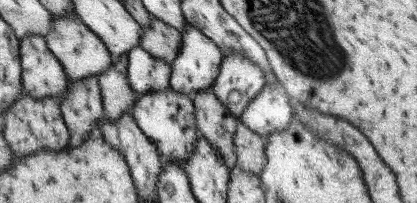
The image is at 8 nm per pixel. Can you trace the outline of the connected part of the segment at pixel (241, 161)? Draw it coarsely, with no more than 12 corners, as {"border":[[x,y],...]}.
{"border":[[240,121],[233,144],[237,166],[261,175],[265,139]]}

